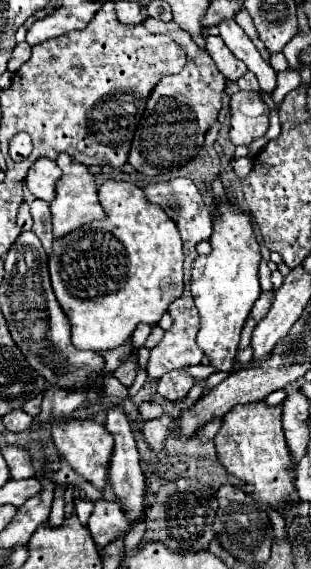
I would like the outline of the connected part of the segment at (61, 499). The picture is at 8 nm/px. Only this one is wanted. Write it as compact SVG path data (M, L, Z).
M59 484L55 488L55 500L53 500L53 510L51 510L51 516L49 516L49 524L53 526L59 526L65 518L65 484Z

